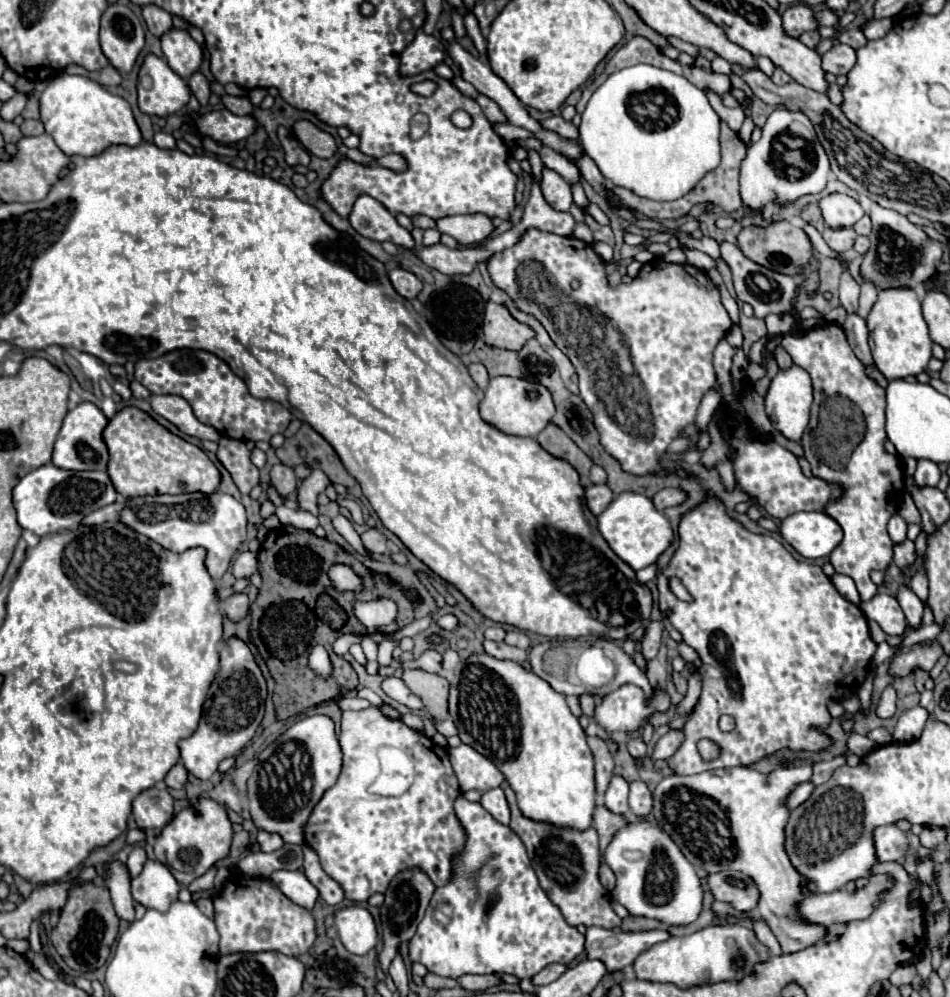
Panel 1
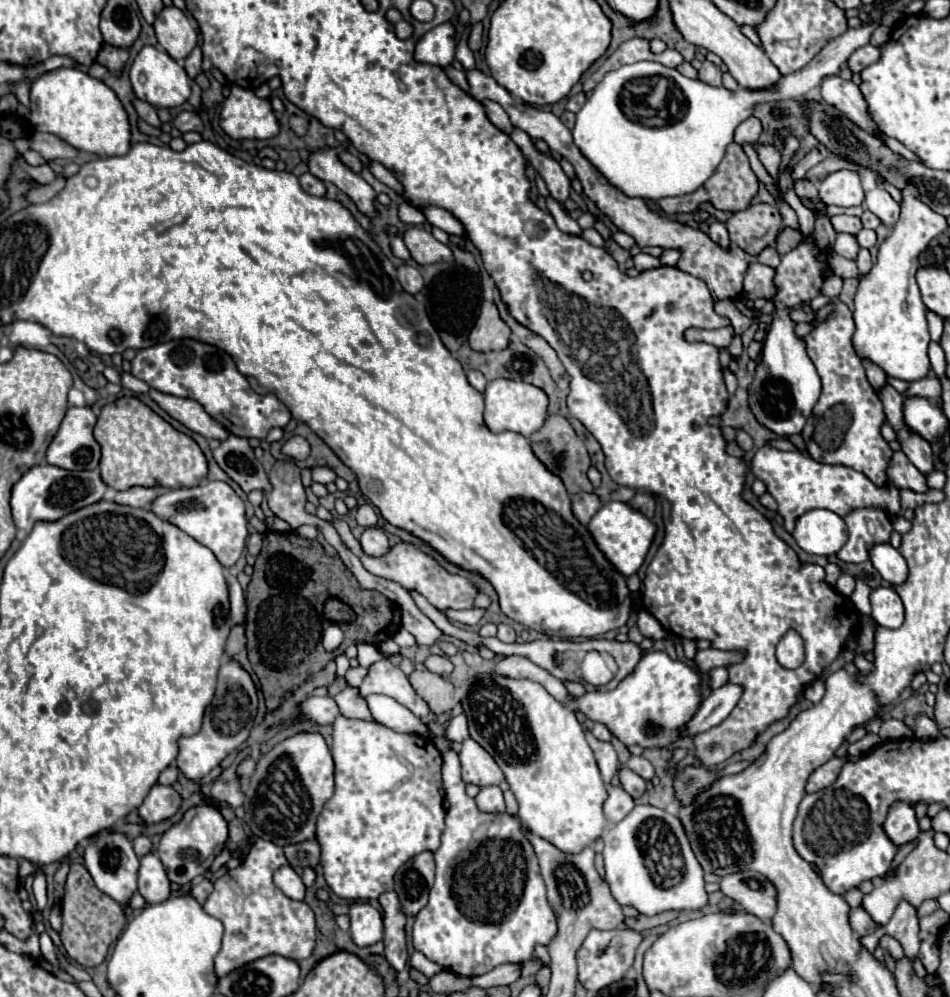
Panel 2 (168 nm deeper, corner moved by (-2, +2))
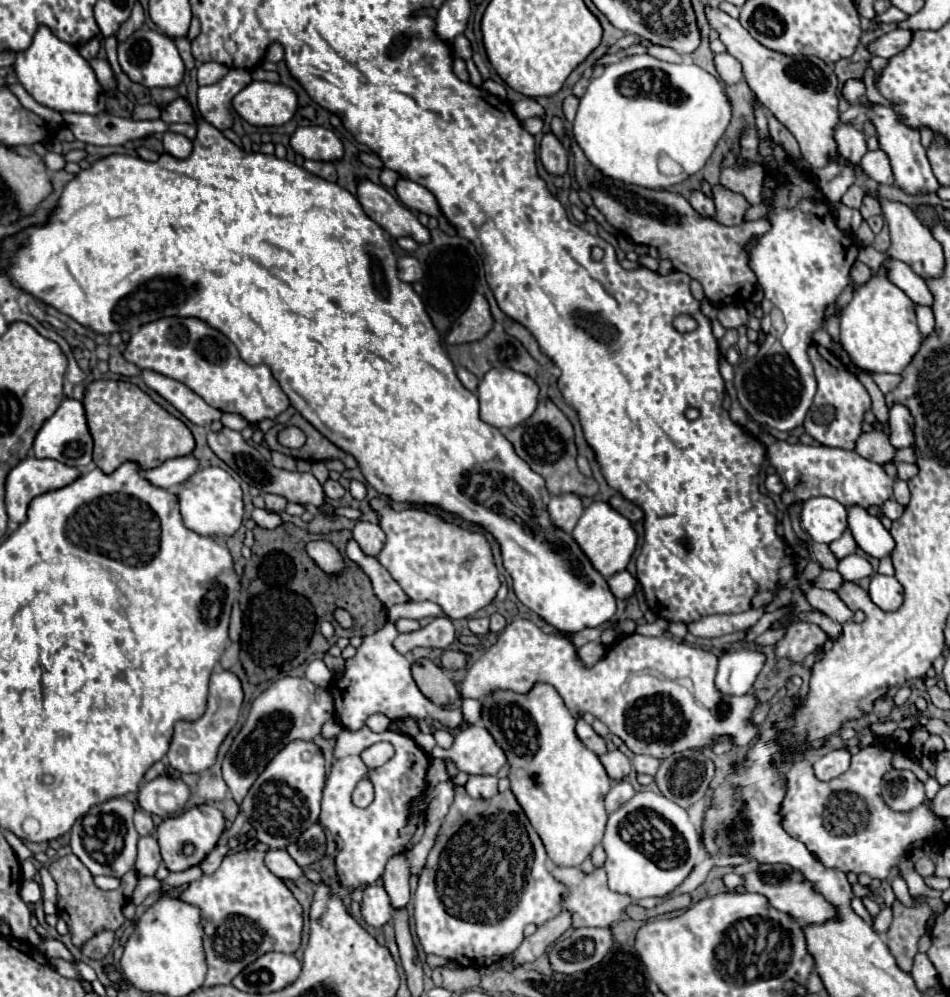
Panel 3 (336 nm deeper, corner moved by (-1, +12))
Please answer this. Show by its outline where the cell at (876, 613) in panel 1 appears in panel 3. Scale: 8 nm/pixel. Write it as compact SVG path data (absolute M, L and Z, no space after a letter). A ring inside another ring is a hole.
M879 573L871 577L869 595L873 603L883 611L897 611L905 601L905 589L897 581L897 577L887 577Z

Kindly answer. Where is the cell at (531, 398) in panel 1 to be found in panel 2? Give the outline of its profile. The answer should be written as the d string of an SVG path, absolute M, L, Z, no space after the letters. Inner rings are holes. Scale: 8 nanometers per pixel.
M494 379L488 383L484 391L486 399L486 411L484 411L484 423L490 431L516 431L524 437L530 437L548 417L548 395L530 383L524 381L512 381L512 379Z

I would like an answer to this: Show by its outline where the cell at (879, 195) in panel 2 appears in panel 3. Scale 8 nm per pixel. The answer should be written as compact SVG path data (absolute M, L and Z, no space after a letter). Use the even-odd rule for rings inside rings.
M883 149L877 151L867 151L861 159L861 167L865 169L865 173L881 185L893 185L893 171L889 165L889 157L885 155Z

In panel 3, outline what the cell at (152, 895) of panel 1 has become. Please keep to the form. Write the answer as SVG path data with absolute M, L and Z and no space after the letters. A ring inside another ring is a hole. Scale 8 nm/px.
M141 835L137 841L137 861L135 861L137 873L141 877L143 875L153 877L159 865L161 865L161 853L159 853L157 839L153 835Z

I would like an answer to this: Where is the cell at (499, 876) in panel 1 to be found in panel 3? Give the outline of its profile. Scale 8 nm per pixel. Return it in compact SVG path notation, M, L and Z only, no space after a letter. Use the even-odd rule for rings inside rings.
M457 789L455 803L445 817L435 839L435 847L431 849L419 875L419 885L413 899L417 937L425 953L453 959L463 967L487 967L501 961L521 945L523 929L529 923L539 927L561 913L561 899L565 899L565 895L567 887L549 871L545 845L531 827L511 789L491 799L471 799Z

